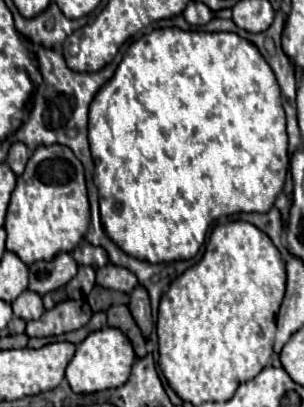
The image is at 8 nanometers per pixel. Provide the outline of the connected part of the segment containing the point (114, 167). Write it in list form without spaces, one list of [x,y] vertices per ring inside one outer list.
[[[156,29],[138,39],[124,55],[114,77],[98,91],[96,99],[90,104],[88,141],[92,159],[96,163],[94,183],[98,189],[102,227],[124,253],[148,263],[192,259],[204,245],[212,221],[222,215],[268,213],[274,205],[274,199],[282,191],[288,173],[288,135],[286,117],[280,101],[280,87],[260,51],[236,33],[190,33],[180,29]]]

